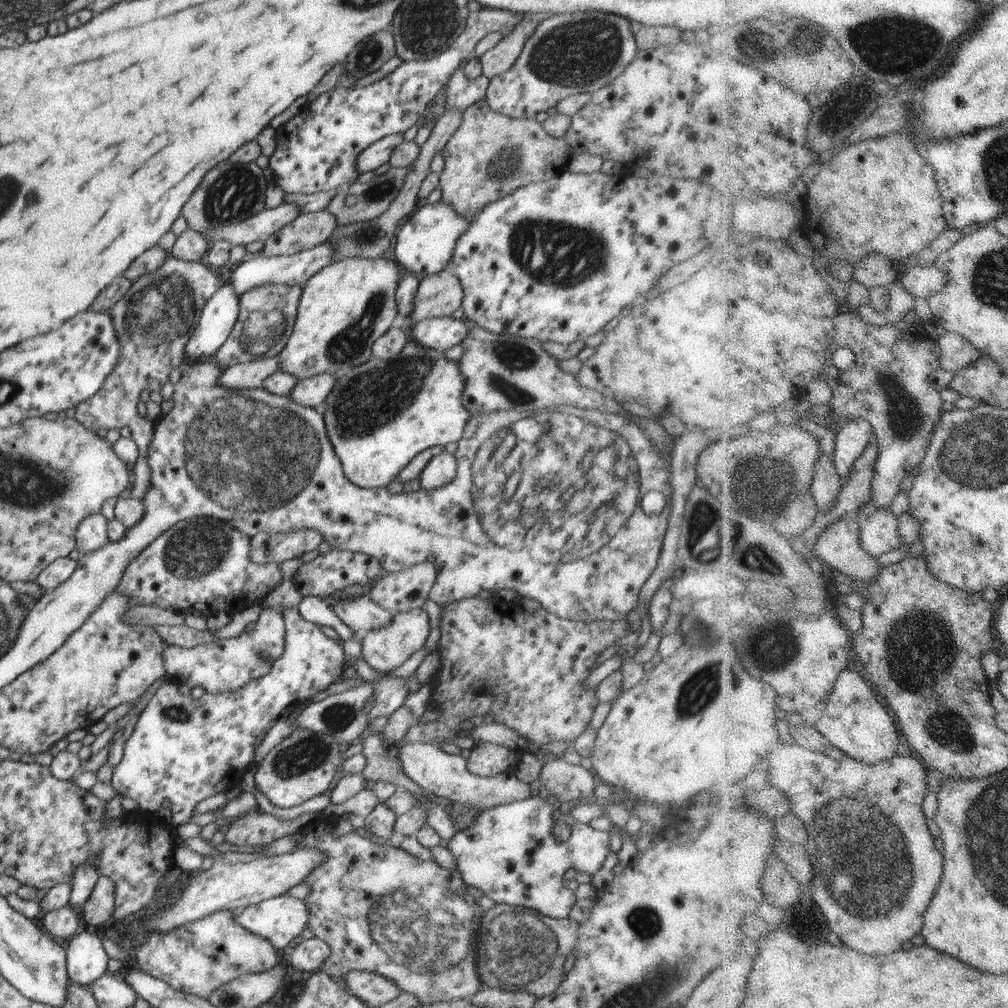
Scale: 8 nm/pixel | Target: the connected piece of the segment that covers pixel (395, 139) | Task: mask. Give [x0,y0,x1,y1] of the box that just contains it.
[357,133,404,174]

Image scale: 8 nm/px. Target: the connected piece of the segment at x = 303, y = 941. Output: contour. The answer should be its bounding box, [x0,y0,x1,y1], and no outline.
[286,934,331,972]

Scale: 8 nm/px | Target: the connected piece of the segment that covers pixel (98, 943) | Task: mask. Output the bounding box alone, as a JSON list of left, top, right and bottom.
[65,930,108,987]

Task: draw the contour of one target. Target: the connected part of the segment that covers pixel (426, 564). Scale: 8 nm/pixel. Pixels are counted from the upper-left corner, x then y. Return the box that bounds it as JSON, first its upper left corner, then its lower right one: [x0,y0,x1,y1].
[371,561,438,616]

